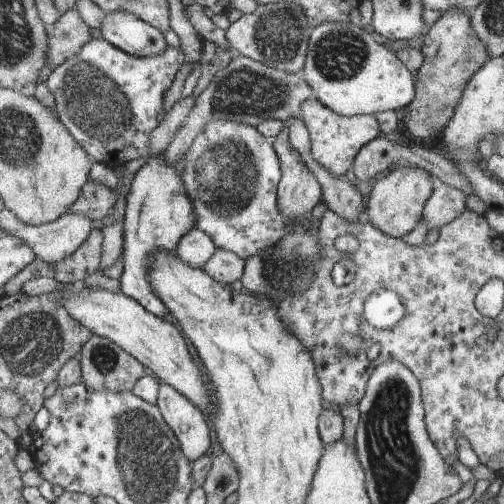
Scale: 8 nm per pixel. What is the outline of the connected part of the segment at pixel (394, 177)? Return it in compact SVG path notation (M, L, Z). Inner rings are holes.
M396 167L381 181L376 181L366 199L367 214L375 229L391 238L400 239L408 234L422 218L422 210L433 193L436 181L416 167Z

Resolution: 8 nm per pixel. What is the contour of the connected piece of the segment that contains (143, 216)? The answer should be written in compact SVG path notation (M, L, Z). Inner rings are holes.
M153 156L138 170L127 194L126 215L124 218L124 245L122 246L125 270L120 279L121 292L135 298L146 310L164 318L171 313L169 306L151 286L151 258L159 252L175 253L179 242L197 227L194 204L186 190L182 174L161 156Z

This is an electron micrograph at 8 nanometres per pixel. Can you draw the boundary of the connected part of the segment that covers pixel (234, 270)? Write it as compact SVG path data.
M218 248L217 252L206 265L206 272L217 282L230 285L235 280L242 281L246 268L243 261L235 252Z

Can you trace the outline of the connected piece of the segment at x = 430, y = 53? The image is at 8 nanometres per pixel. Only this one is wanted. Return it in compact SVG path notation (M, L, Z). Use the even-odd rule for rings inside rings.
M453 7L441 14L441 17L423 34L422 64L415 78L415 99L400 111L399 121L407 133L415 138L436 138L443 135L456 115L462 91L487 60L487 46L474 33L471 27L470 11Z

